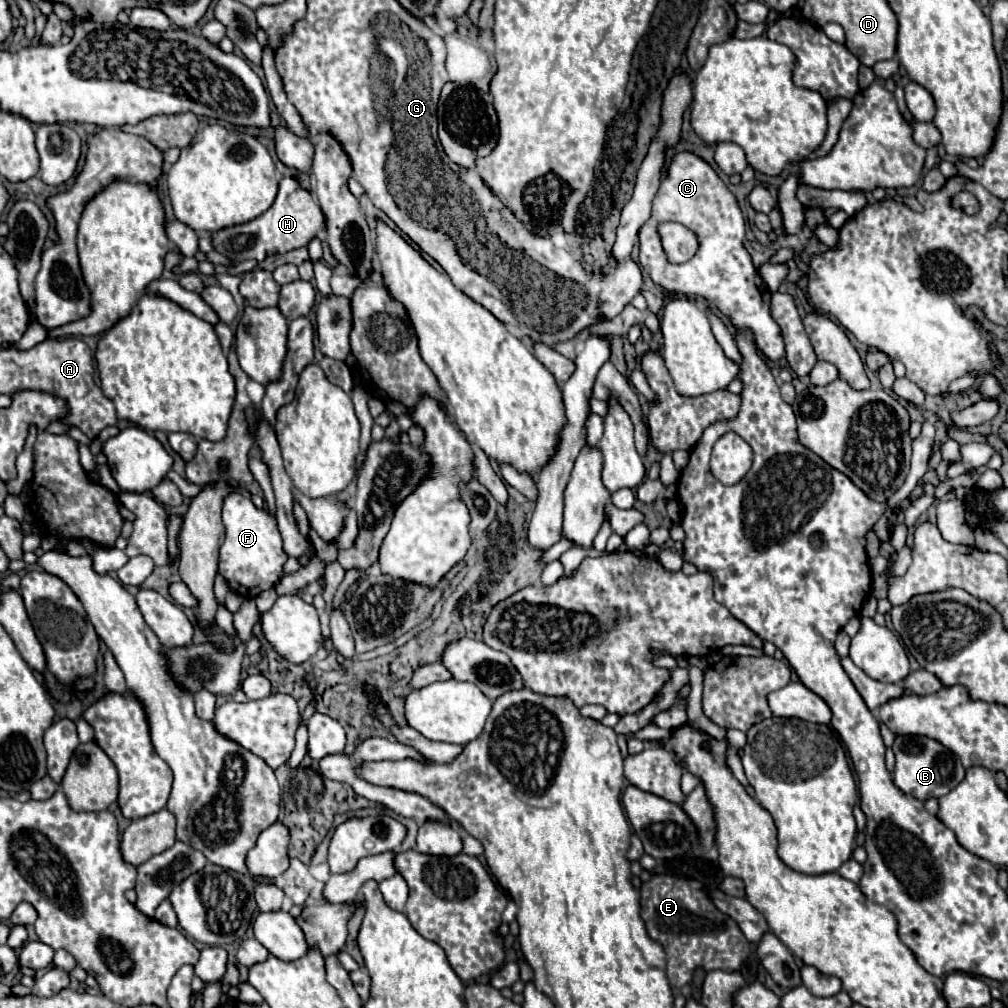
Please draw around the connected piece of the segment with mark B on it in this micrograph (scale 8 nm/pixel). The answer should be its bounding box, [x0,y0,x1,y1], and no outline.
[893,736,965,800]

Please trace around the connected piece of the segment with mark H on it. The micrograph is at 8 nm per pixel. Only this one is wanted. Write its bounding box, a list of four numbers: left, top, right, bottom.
[211,178,325,262]

